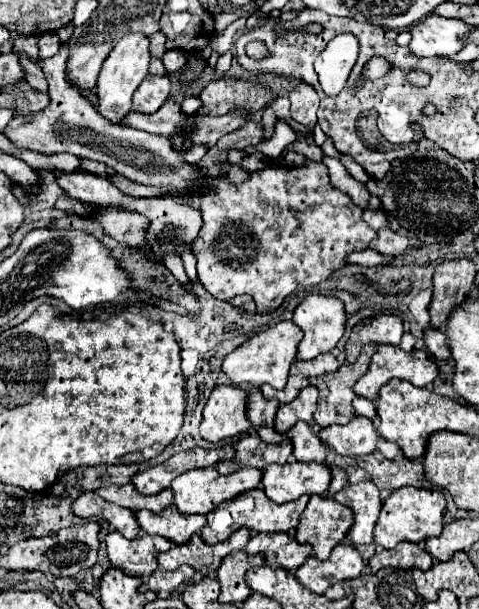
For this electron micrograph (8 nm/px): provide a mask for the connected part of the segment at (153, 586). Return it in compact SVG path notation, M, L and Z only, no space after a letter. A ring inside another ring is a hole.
M177 569L175 571L155 571L147 580L146 586L147 590L160 592L166 591L171 593L178 587L181 583L185 581L185 577L181 570Z

